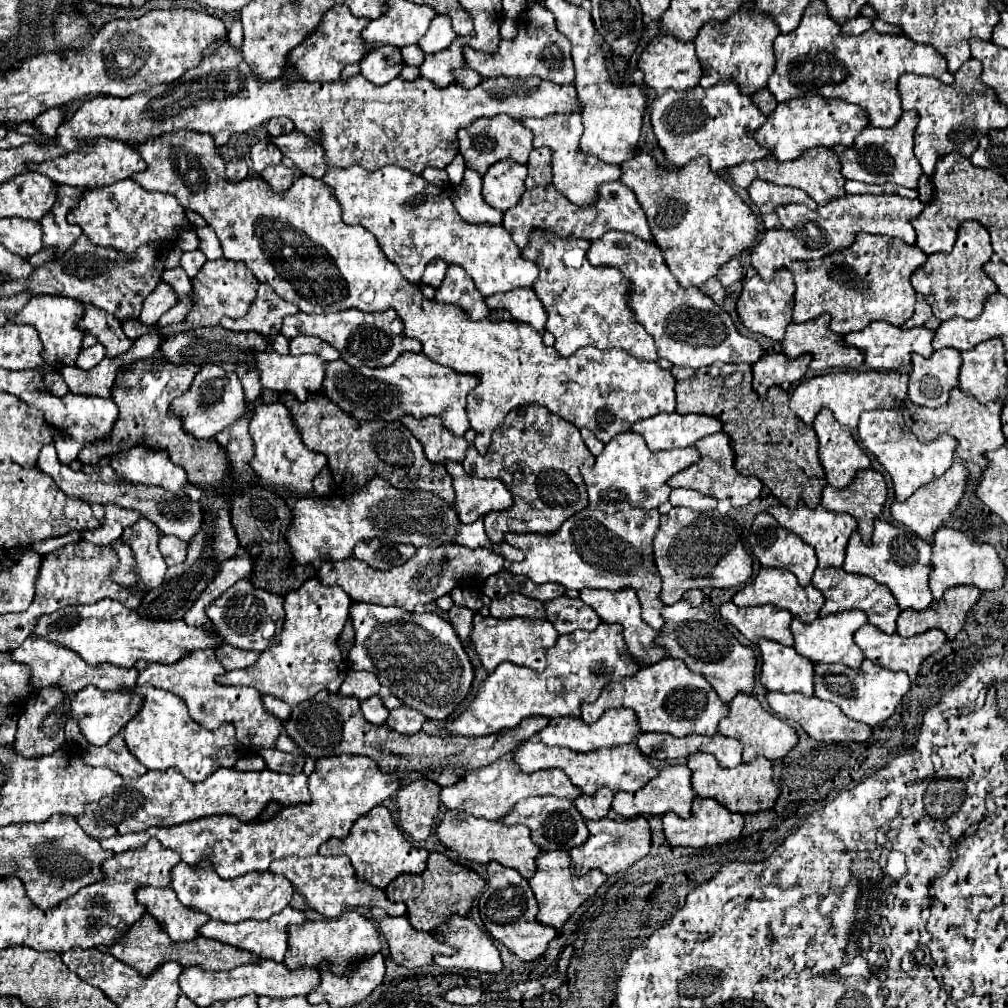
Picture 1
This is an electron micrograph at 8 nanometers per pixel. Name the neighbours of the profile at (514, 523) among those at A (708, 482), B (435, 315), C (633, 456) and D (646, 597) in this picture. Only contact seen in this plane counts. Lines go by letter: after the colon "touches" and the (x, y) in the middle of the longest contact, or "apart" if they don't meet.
A: apart
B: touches (519, 406)
C: touches (583, 479)
D: touches (544, 533)

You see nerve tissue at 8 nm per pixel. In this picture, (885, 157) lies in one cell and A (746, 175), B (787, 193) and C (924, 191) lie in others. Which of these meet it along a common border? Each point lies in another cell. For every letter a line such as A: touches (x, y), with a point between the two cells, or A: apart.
A: touches (839, 163)
B: apart
C: touches (917, 181)

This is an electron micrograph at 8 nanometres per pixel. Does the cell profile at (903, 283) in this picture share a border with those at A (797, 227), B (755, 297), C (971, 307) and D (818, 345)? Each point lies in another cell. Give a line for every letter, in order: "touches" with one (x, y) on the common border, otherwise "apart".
A: touches (849, 245)
B: touches (793, 292)
C: touches (915, 272)
D: touches (826, 323)

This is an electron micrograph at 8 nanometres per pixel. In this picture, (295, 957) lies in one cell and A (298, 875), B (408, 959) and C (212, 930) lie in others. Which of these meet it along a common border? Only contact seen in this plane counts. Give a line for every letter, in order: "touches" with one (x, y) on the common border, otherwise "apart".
A: touches (340, 913)
B: touches (377, 927)
C: touches (287, 937)

